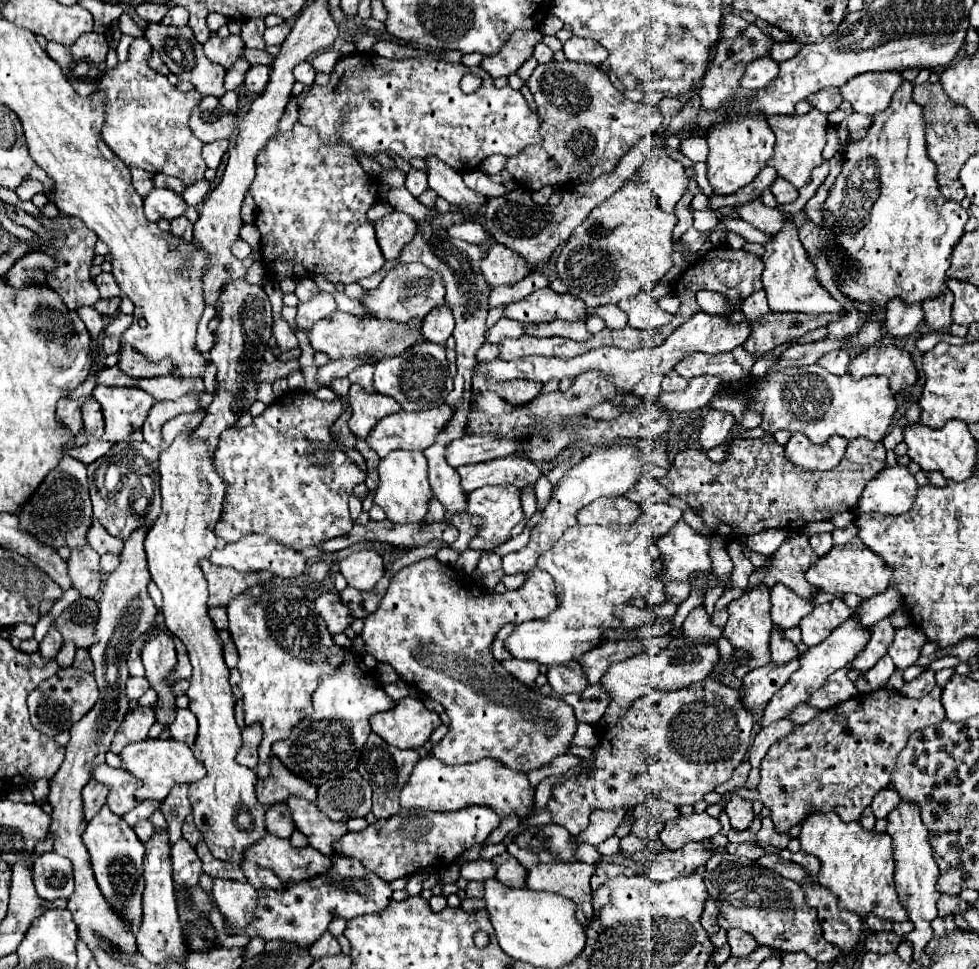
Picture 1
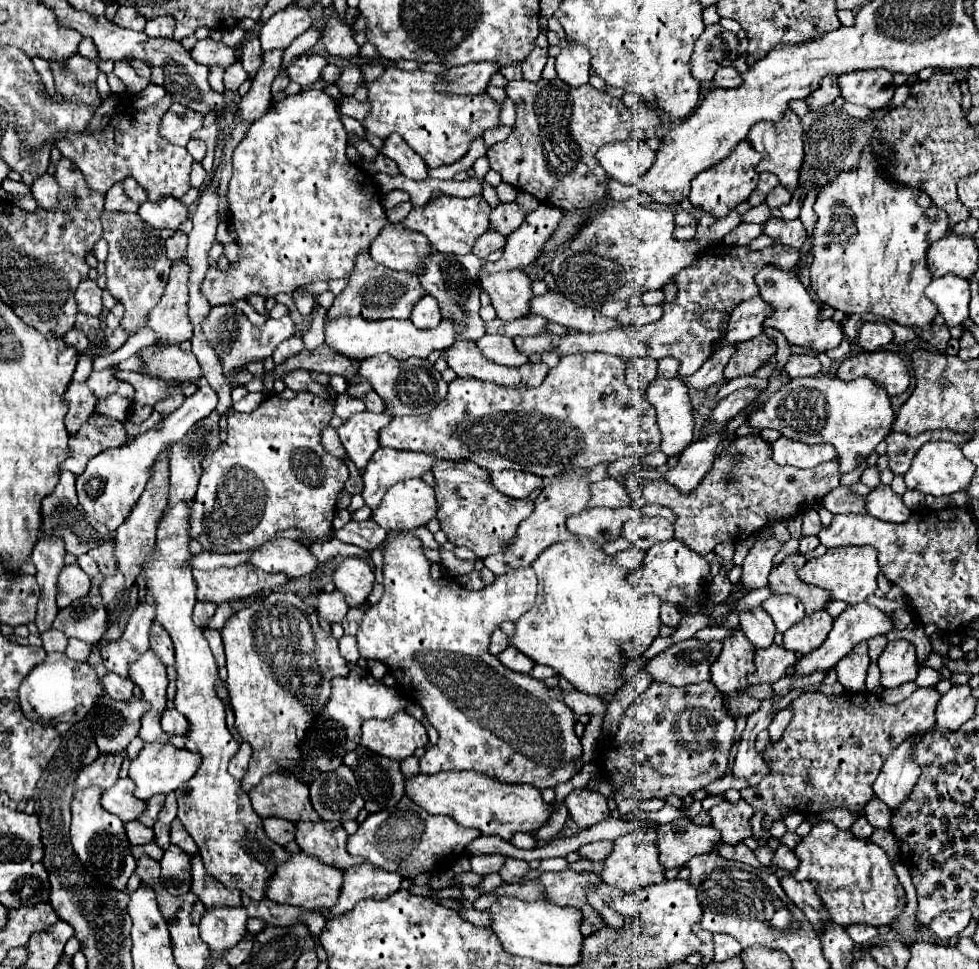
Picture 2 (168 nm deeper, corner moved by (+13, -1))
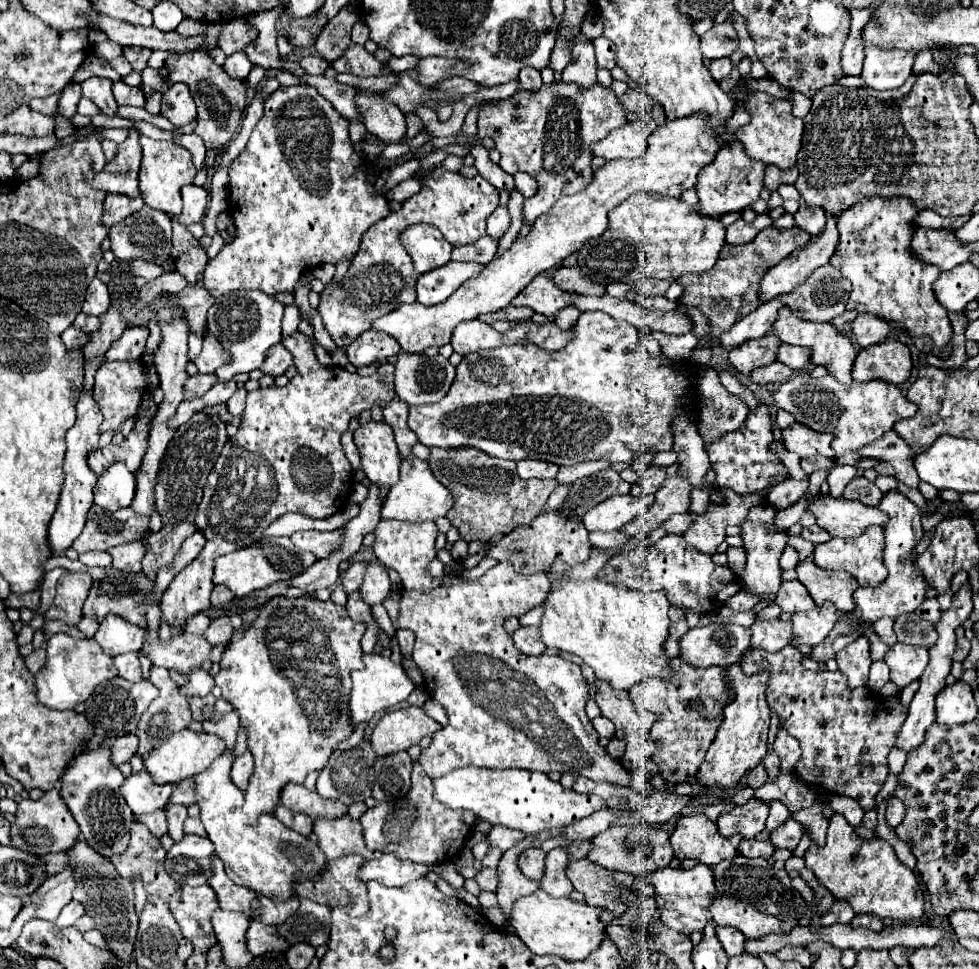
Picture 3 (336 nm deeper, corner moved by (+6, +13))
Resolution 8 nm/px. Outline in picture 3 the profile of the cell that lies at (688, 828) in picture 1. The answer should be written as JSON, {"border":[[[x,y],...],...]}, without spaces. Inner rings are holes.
{"border":[[[703,814],[679,818],[677,828],[671,834],[671,848],[679,860],[693,858],[707,866],[715,866],[721,860],[733,860],[739,856],[739,842],[741,836],[721,836],[717,826]]]}

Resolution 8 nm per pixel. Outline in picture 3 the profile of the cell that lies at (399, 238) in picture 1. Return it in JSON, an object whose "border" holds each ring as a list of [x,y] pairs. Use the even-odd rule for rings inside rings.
{"border":[[[413,224],[401,234],[401,242],[413,258],[413,266],[419,274],[445,266],[451,260],[453,246],[435,226]]]}

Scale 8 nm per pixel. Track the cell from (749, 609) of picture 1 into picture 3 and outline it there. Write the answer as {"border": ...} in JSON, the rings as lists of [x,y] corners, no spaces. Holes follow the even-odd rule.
{"border":[[[733,664],[727,668],[727,678],[735,688],[735,700],[723,708],[721,728],[717,730],[717,736],[707,750],[705,762],[701,764],[695,776],[697,782],[707,790],[701,794],[709,794],[715,788],[723,788],[723,790],[735,788],[735,784],[739,784],[745,774],[749,774],[753,768],[761,764],[767,752],[767,732],[769,732],[771,710],[765,702],[765,684],[769,676],[765,672],[759,672],[755,676],[745,676],[741,672],[741,666]]]}

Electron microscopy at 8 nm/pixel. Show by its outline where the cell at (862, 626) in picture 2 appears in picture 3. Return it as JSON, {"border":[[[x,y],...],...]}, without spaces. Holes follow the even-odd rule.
{"border":[[[887,492],[879,504],[879,510],[889,516],[889,520],[883,524],[885,530],[885,546],[883,546],[883,562],[889,568],[889,576],[875,588],[857,588],[853,598],[855,604],[861,608],[861,614],[865,620],[879,620],[885,616],[897,618],[899,614],[907,614],[919,608],[919,604],[925,600],[925,594],[929,590],[929,582],[925,576],[921,576],[921,570],[915,566],[917,554],[911,550],[919,544],[923,536],[921,528],[921,516],[917,506],[907,500],[901,492]]]}

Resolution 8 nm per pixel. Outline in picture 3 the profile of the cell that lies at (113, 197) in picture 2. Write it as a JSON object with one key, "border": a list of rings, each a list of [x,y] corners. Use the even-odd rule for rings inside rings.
{"border":[[[109,194],[103,200],[103,224],[107,228],[111,228],[113,224],[121,222],[123,218],[131,216],[133,212],[143,208],[143,198],[129,198],[129,196],[121,196],[121,194]]]}

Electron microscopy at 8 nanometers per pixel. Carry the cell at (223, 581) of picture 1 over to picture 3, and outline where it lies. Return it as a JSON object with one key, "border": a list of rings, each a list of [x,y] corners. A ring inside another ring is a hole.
{"border":[[[269,538],[263,542],[257,542],[249,548],[243,550],[235,550],[231,554],[219,556],[215,560],[215,584],[223,584],[227,586],[237,598],[243,598],[247,594],[251,594],[253,590],[261,590],[273,582],[279,580],[289,580],[297,574],[301,574],[305,568],[309,568],[313,562],[317,560],[317,556],[309,554],[309,552],[297,552],[297,548],[293,548],[291,538]]]}

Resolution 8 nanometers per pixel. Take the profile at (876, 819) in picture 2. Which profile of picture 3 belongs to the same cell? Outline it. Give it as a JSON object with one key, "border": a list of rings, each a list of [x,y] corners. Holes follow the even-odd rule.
{"border":[[[891,796],[887,802],[885,822],[889,824],[889,828],[897,828],[897,824],[901,824],[903,816],[905,816],[905,804],[901,804],[901,800],[897,800],[897,796]]]}

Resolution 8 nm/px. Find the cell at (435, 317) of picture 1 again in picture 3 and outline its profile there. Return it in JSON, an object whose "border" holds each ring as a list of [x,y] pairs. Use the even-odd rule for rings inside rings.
{"border":[[[449,262],[441,268],[435,268],[433,272],[425,272],[419,276],[417,280],[417,302],[425,304],[425,306],[433,306],[433,304],[441,304],[447,300],[449,294],[453,294],[461,282],[465,282],[467,278],[477,276],[477,272],[481,272],[481,264],[475,262]]]}

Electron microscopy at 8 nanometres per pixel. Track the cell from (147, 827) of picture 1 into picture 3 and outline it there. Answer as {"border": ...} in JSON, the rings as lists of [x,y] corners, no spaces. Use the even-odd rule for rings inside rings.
{"border":[[[157,810],[151,814],[141,814],[139,822],[143,822],[153,836],[161,838],[163,834],[167,834],[167,818],[165,818],[165,810]]]}

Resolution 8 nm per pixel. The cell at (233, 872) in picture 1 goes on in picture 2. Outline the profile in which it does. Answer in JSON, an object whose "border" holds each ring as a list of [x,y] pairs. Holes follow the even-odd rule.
{"border":[[[192,854],[190,858],[190,874],[192,874],[192,884],[190,890],[204,902],[204,906],[238,906],[240,904],[240,890],[228,890],[218,882],[214,876],[206,874],[200,854]]]}

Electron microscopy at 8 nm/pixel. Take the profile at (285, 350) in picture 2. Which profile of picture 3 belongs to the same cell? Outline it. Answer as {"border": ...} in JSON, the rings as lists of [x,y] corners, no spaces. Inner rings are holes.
{"border":[[[295,332],[293,336],[285,338],[283,346],[293,354],[297,374],[283,388],[271,386],[247,394],[247,406],[241,418],[239,432],[233,436],[233,440],[229,440],[223,446],[221,456],[217,458],[213,472],[209,474],[209,480],[203,488],[203,500],[199,504],[195,522],[197,528],[205,534],[207,544],[201,550],[201,554],[193,560],[193,564],[187,564],[187,568],[175,576],[173,584],[161,596],[161,618],[165,618],[171,624],[173,636],[183,634],[183,624],[189,616],[195,616],[211,606],[209,596],[215,588],[213,562],[217,556],[251,546],[261,538],[261,532],[275,518],[287,512],[305,514],[309,518],[327,518],[345,506],[351,492],[353,474],[349,460],[341,448],[341,436],[349,428],[349,422],[355,416],[359,416],[361,408],[385,408],[385,404],[389,404],[389,400],[395,398],[393,364],[381,364],[379,372],[371,376],[359,376],[357,372],[347,372],[341,366],[321,366],[313,354],[309,338],[301,332]]]}

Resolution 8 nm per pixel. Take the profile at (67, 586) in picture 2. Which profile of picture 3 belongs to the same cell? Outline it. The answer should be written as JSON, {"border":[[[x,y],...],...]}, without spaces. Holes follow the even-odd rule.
{"border":[[[67,572],[57,582],[53,606],[45,612],[45,620],[61,620],[67,626],[77,626],[83,618],[83,602],[91,588],[91,576],[85,572]]]}

